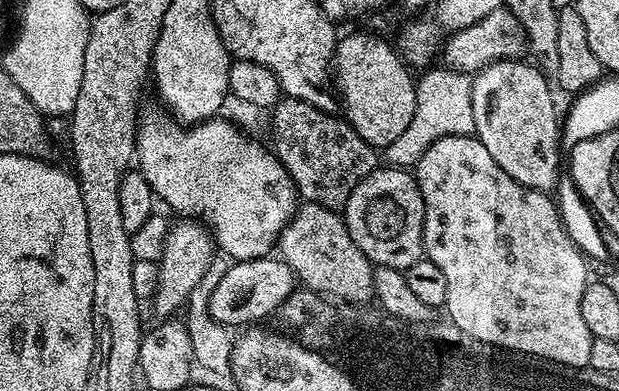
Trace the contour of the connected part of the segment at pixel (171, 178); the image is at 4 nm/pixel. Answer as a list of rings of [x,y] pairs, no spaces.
[[[159,109],[160,111],[148,111],[139,116],[138,126],[136,128],[136,154],[134,156],[135,162],[138,164],[138,170],[141,175],[146,177],[146,181],[150,185],[153,196],[157,200],[160,199],[172,211],[177,211],[177,216],[183,217],[188,221],[199,221],[206,228],[209,235],[212,236],[215,246],[220,247],[229,255],[229,260],[239,261],[242,259],[262,259],[269,254],[268,251],[277,246],[280,241],[280,234],[289,222],[292,221],[293,216],[298,208],[298,192],[296,183],[290,177],[290,173],[286,173],[284,166],[280,164],[280,160],[276,158],[275,154],[267,146],[263,147],[260,143],[255,143],[248,135],[243,135],[238,128],[232,123],[227,123],[224,117],[213,117],[204,120],[203,123],[197,123],[192,126],[181,125],[177,120],[173,119],[168,114],[167,110]]]

